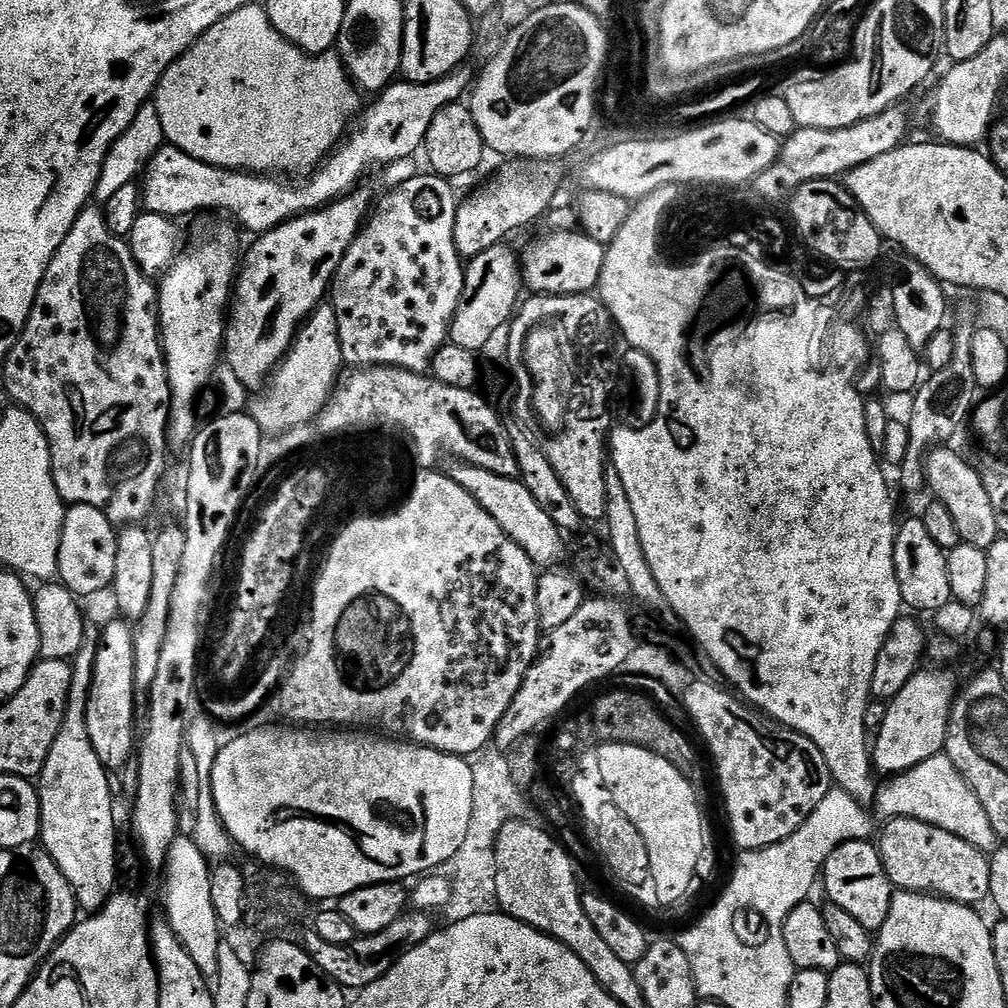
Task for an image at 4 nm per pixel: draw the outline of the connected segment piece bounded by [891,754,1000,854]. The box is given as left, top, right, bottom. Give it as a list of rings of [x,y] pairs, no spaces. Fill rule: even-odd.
[[[941,754],[927,759],[907,774],[895,777],[891,784],[893,815],[910,817],[949,830],[985,854],[991,854],[999,847],[1000,839],[993,828],[989,812],[951,757]]]

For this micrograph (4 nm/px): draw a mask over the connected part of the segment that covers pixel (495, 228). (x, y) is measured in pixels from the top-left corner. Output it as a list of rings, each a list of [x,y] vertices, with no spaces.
[[[520,162],[517,165],[461,203],[454,226],[454,240],[461,257],[471,258],[490,250],[495,244],[505,243],[509,239],[507,236],[514,235],[519,228],[528,228],[543,216],[545,219],[557,203],[556,187],[560,184],[560,172],[555,163]]]

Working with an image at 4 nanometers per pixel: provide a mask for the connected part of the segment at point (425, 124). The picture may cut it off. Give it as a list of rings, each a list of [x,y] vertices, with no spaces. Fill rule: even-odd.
[[[461,66],[449,76],[443,76],[429,84],[414,84],[411,82],[393,82],[375,97],[372,106],[363,113],[364,125],[353,131],[339,145],[338,151],[317,171],[307,178],[300,178],[295,184],[292,178],[277,178],[272,174],[257,174],[254,172],[236,172],[233,168],[219,168],[213,164],[202,162],[190,154],[186,154],[180,148],[163,146],[157,150],[157,154],[149,162],[142,182],[142,204],[145,209],[159,216],[192,216],[195,212],[212,212],[215,208],[225,208],[230,215],[236,216],[235,223],[241,229],[249,228],[255,234],[263,234],[274,230],[279,224],[287,220],[293,220],[296,216],[303,216],[305,212],[315,212],[318,208],[327,208],[340,197],[348,195],[361,183],[360,180],[371,168],[383,169],[390,164],[408,162],[412,155],[423,149],[424,139],[430,130],[430,124],[447,104],[457,103],[464,91],[471,89],[474,84],[474,72],[468,66]]]

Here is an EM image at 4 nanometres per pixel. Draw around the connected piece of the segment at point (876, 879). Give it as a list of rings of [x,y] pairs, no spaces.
[[[856,840],[838,846],[823,866],[822,888],[823,884],[829,898],[841,908],[843,915],[856,920],[872,934],[883,929],[890,914],[894,889],[888,872],[882,866],[880,850],[875,843]]]

